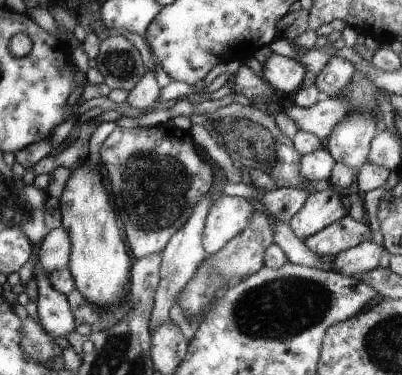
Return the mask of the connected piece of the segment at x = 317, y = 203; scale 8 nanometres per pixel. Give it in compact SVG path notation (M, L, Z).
M330 187L311 193L304 206L288 223L292 231L303 240L335 223L339 218L343 219L345 214L347 210L341 202L341 196Z

